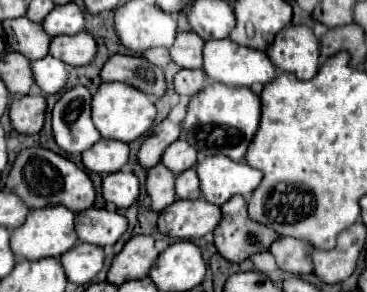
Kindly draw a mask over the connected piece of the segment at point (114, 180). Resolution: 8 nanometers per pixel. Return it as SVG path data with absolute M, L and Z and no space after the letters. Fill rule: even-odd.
M130 170L106 174L102 178L102 198L118 208L128 208L140 194L140 182Z

